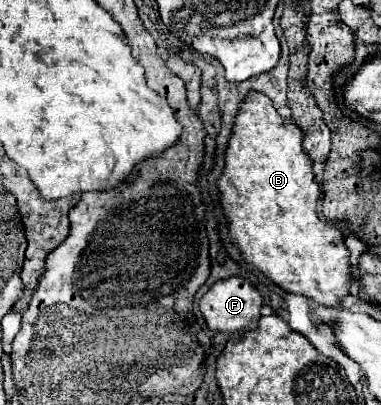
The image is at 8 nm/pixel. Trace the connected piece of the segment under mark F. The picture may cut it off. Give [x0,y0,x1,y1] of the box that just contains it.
[199,277,263,333]

